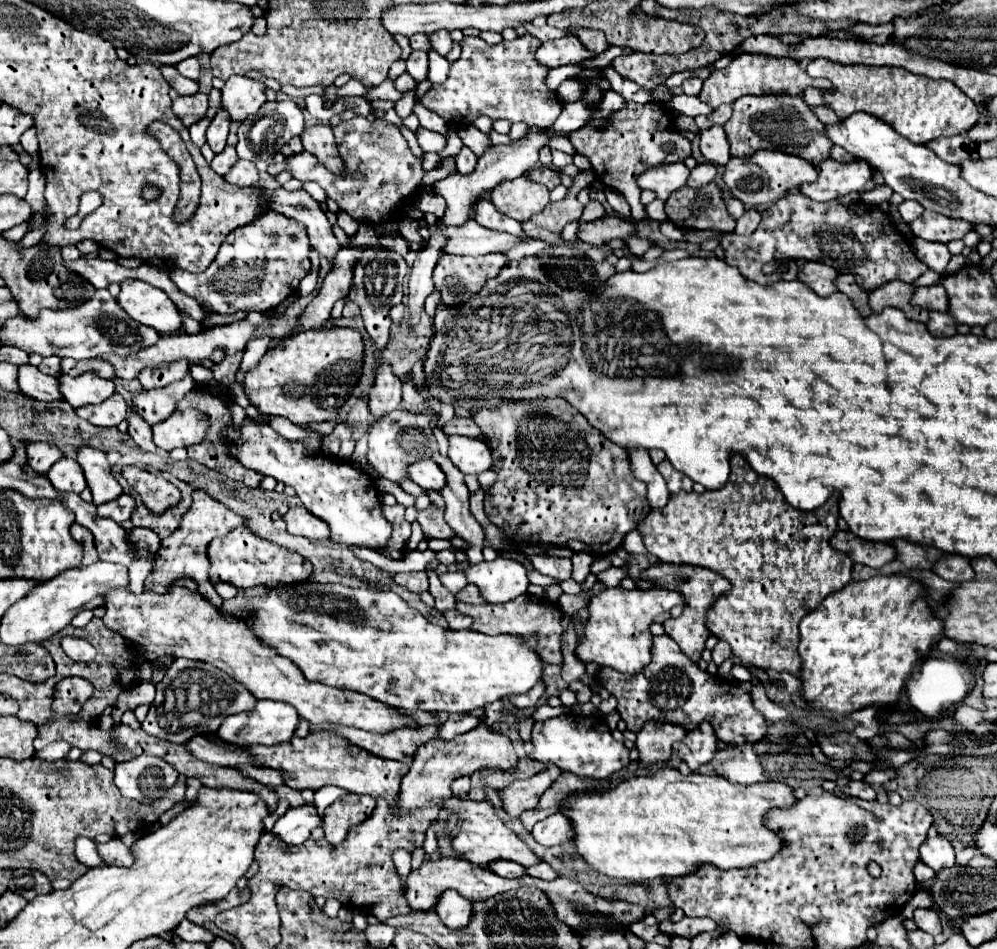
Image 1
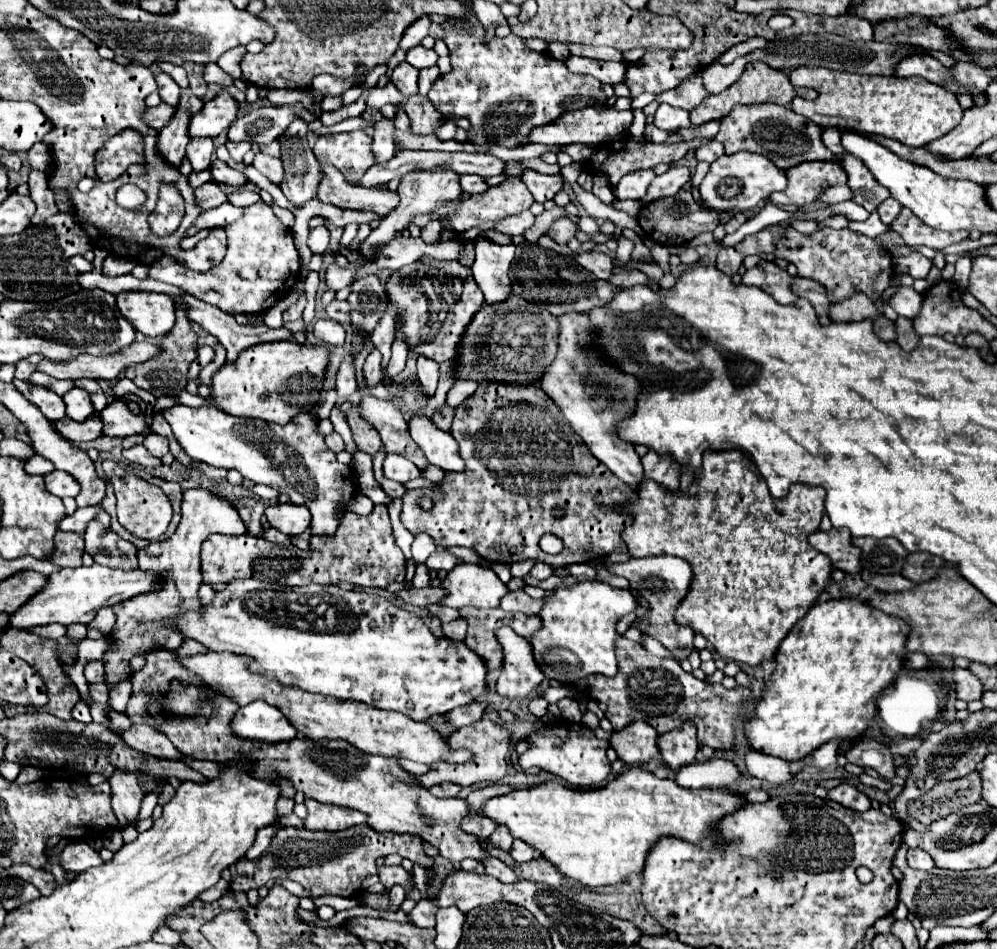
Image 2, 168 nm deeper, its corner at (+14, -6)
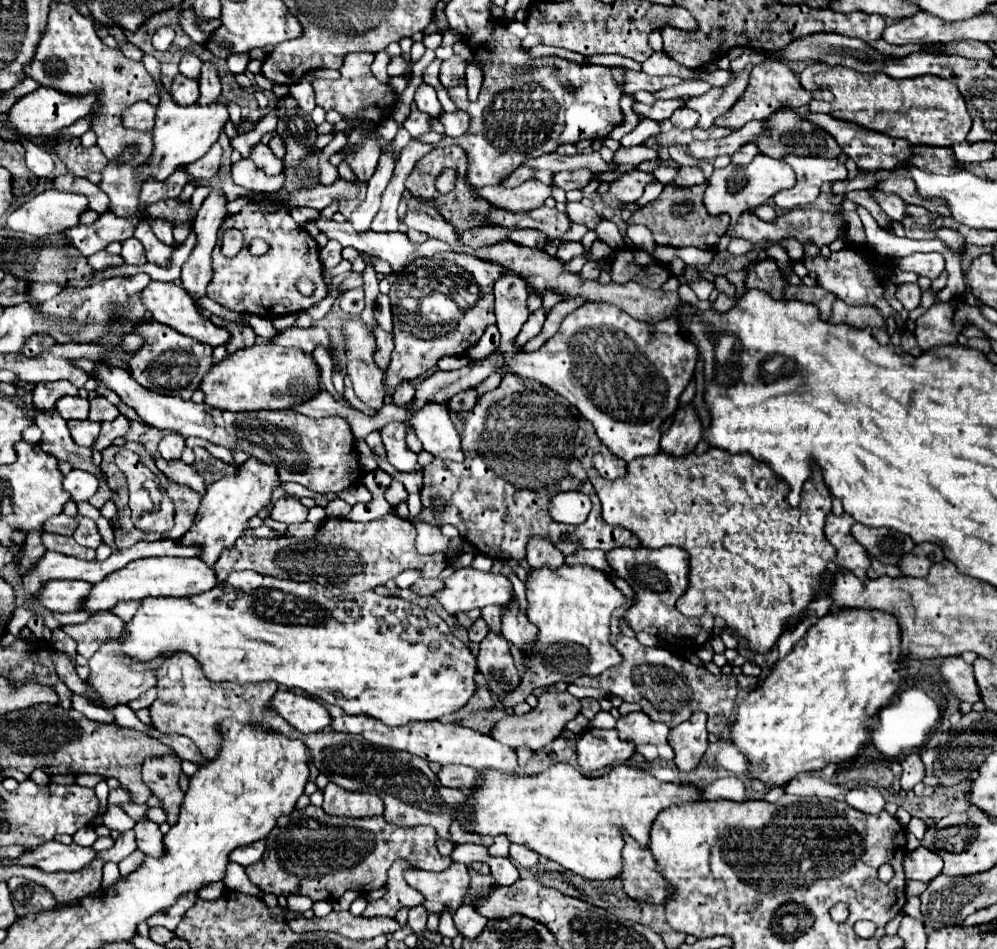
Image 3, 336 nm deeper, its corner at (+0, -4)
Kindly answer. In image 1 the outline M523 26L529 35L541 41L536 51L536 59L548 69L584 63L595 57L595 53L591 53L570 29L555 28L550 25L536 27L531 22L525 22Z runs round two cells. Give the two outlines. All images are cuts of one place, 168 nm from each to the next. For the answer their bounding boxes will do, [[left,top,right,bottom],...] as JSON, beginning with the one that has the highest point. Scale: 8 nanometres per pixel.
[[523,22,572,42],[536,34,595,69]]

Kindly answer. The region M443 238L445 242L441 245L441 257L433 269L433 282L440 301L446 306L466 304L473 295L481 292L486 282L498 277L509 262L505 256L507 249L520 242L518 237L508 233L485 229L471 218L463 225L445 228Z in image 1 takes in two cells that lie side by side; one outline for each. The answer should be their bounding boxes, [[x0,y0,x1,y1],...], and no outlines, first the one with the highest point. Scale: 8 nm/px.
[[441,218,520,257],[433,253,509,306]]

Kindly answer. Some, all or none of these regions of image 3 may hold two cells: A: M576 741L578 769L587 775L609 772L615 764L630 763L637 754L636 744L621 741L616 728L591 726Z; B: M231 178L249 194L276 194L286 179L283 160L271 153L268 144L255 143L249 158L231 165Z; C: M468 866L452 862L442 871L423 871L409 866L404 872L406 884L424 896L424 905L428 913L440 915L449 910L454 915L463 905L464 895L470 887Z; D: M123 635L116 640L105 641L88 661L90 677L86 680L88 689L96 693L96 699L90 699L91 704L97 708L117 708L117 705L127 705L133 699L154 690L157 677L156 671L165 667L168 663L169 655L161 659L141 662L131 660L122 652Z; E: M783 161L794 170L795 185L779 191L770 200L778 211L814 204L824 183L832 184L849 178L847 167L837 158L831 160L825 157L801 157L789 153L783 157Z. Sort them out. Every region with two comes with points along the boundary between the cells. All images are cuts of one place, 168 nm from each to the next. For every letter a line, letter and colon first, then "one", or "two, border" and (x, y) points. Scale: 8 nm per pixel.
A: one
B: two, border (249, 157), (267, 174), (272, 175), (283, 172)
C: one
D: one
E: one

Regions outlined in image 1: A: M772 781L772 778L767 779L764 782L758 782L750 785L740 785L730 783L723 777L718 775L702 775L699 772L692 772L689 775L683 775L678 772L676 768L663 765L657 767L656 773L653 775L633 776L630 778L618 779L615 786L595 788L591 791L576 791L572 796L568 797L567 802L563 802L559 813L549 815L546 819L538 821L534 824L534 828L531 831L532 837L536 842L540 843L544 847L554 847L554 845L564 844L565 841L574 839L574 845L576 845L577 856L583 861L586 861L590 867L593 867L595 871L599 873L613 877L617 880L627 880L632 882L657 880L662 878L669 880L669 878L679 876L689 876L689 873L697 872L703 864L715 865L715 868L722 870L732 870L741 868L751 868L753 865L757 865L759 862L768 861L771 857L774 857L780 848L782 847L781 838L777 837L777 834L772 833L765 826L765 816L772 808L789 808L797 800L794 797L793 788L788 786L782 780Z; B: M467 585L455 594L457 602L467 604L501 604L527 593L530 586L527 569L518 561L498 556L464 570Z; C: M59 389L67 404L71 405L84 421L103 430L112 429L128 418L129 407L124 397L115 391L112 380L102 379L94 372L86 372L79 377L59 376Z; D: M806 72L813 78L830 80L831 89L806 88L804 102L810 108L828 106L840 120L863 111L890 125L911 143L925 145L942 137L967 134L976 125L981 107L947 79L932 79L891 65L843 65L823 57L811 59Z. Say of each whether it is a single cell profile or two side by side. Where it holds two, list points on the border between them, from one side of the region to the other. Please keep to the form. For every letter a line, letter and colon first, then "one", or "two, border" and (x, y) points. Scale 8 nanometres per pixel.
A: two, border (560, 810), (569, 821), (573, 837)
B: two, border (467, 583), (472, 583), (478, 589), (479, 595), (485, 603)
C: two, border (115, 392), (102, 402), (79, 406), (75, 410)
D: one

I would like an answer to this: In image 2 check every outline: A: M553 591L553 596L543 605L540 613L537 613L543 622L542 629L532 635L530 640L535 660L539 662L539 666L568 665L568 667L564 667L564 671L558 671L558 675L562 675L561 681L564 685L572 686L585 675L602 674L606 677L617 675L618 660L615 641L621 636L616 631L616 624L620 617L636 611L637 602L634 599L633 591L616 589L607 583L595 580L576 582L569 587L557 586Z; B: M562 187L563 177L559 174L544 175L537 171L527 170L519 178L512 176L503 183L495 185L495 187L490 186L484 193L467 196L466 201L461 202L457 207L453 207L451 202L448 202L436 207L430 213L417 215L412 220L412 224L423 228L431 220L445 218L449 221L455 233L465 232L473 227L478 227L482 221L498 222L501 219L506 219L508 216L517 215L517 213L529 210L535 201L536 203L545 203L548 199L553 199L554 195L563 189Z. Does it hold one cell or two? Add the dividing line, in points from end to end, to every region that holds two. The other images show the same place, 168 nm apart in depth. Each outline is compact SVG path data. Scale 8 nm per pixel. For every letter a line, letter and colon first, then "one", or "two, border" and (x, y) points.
A: one
B: two, border (521, 177), (527, 189), (534, 201)

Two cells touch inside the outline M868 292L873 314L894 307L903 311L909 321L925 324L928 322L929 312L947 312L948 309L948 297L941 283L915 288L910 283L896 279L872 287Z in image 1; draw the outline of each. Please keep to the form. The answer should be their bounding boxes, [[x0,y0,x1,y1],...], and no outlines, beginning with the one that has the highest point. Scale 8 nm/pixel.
[[868,279,929,323],[911,284,948,312]]

